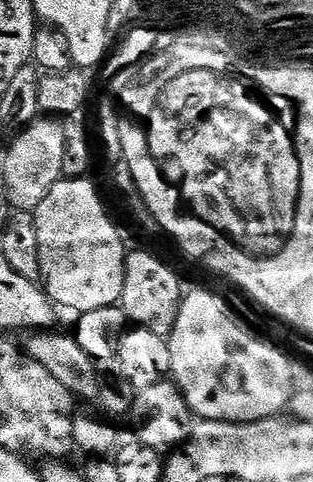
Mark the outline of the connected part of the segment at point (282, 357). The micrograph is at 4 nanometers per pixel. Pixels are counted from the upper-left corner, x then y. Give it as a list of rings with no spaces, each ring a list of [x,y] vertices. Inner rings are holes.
[[[194,291],[185,296],[180,305],[180,313],[176,317],[176,325],[170,330],[168,336],[168,342],[170,344],[170,352],[172,353],[172,369],[170,375],[173,382],[177,383],[180,390],[182,390],[183,397],[188,401],[191,412],[199,420],[209,421],[211,423],[255,423],[261,419],[273,419],[281,416],[283,412],[290,406],[290,396],[294,394],[296,390],[296,384],[294,384],[294,371],[290,368],[291,356],[287,354],[285,350],[277,351],[270,343],[265,343],[262,339],[257,339],[250,331],[245,331],[244,328],[238,324],[238,319],[234,316],[234,311],[221,299],[218,295],[213,295],[210,291]]]

